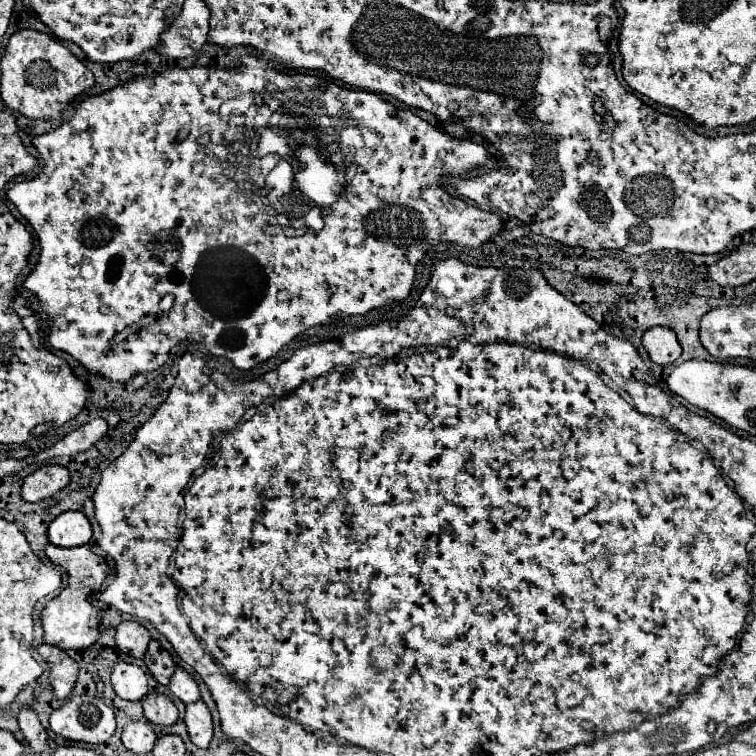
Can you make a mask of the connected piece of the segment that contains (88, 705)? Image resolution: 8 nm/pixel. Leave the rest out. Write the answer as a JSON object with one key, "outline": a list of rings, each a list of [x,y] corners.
{"outline":[[[72,695],[50,715],[50,729],[76,743],[104,743],[116,729],[114,711],[90,695]]]}

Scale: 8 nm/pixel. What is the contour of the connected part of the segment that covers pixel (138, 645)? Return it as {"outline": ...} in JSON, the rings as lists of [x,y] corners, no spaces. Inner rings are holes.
{"outline":[[[122,621],[116,627],[116,645],[120,651],[130,653],[132,657],[142,657],[150,641],[150,633],[142,623]]]}

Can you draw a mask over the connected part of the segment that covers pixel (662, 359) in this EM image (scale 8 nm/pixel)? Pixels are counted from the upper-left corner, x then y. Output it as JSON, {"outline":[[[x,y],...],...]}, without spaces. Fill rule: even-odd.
{"outline":[[[668,327],[648,329],[642,337],[642,345],[648,351],[650,359],[658,365],[670,365],[682,355],[682,347],[676,339],[676,333]]]}

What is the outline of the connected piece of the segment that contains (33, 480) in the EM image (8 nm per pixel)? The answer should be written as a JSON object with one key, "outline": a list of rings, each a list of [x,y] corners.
{"outline":[[[44,465],[38,471],[30,473],[22,485],[24,501],[42,501],[64,489],[70,481],[70,473],[62,465]]]}

